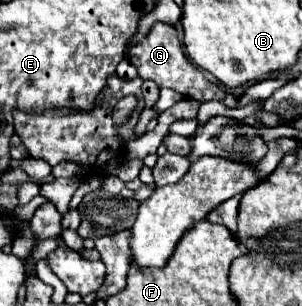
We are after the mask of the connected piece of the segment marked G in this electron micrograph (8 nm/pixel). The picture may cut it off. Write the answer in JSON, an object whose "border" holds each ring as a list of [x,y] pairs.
{"border":[[[155,22],[153,28],[151,28],[151,32],[137,46],[131,48],[129,60],[137,68],[137,72],[139,72],[139,76],[143,80],[153,80],[159,88],[177,90],[181,96],[193,98],[197,102],[219,100],[219,102],[223,102],[227,106],[237,106],[239,104],[239,98],[237,96],[233,96],[229,90],[225,90],[217,82],[207,80],[205,72],[189,62],[189,58],[183,52],[183,46],[179,42],[179,34],[177,34],[177,30],[171,24]]]}

